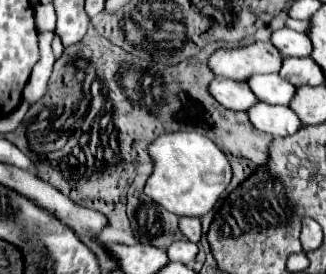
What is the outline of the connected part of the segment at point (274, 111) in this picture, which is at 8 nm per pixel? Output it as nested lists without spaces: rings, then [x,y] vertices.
[[[256,103],[252,109],[248,109],[248,117],[256,129],[270,133],[272,137],[288,137],[302,127],[298,115],[294,115],[290,107],[282,105]]]

